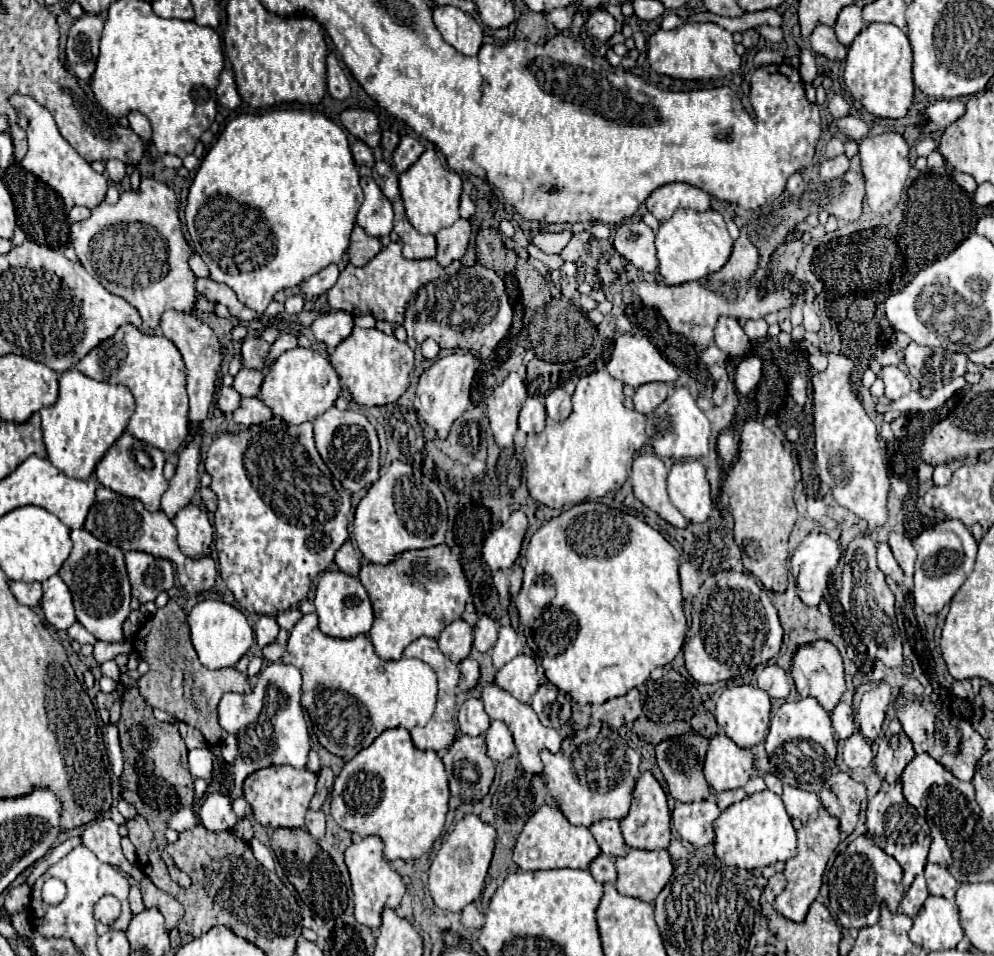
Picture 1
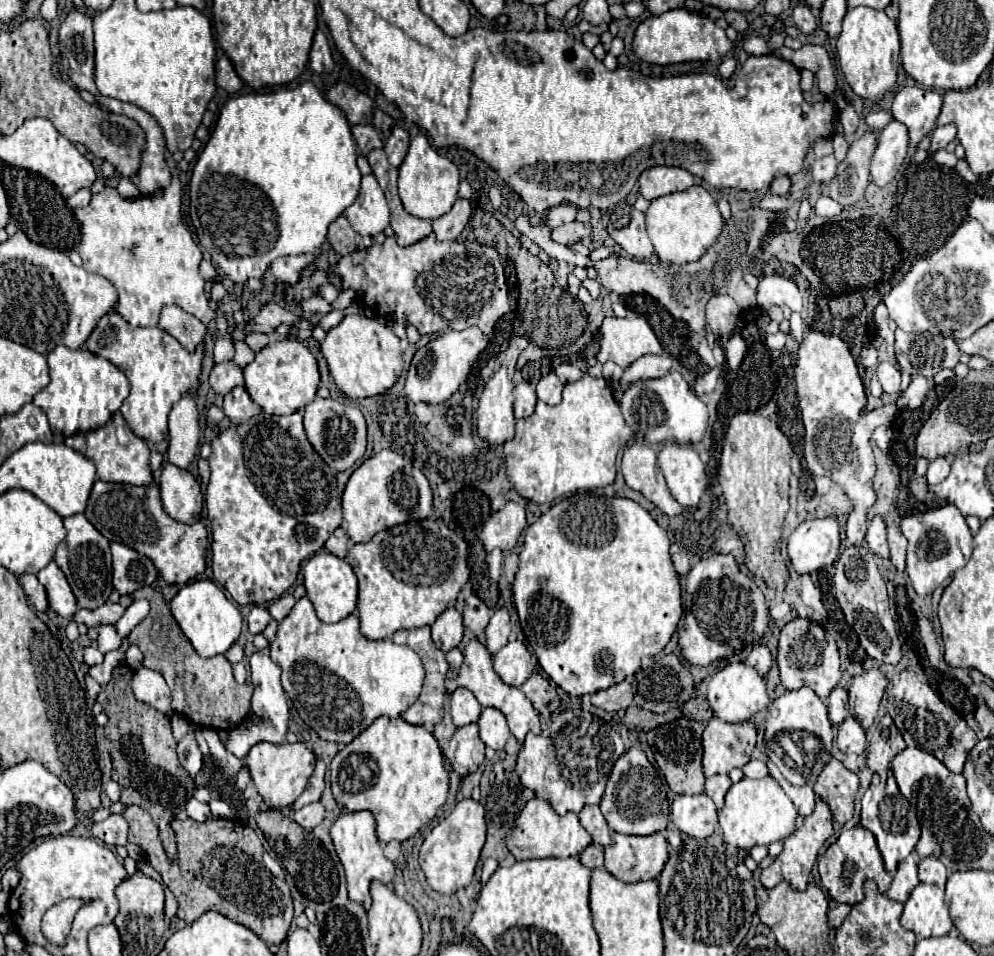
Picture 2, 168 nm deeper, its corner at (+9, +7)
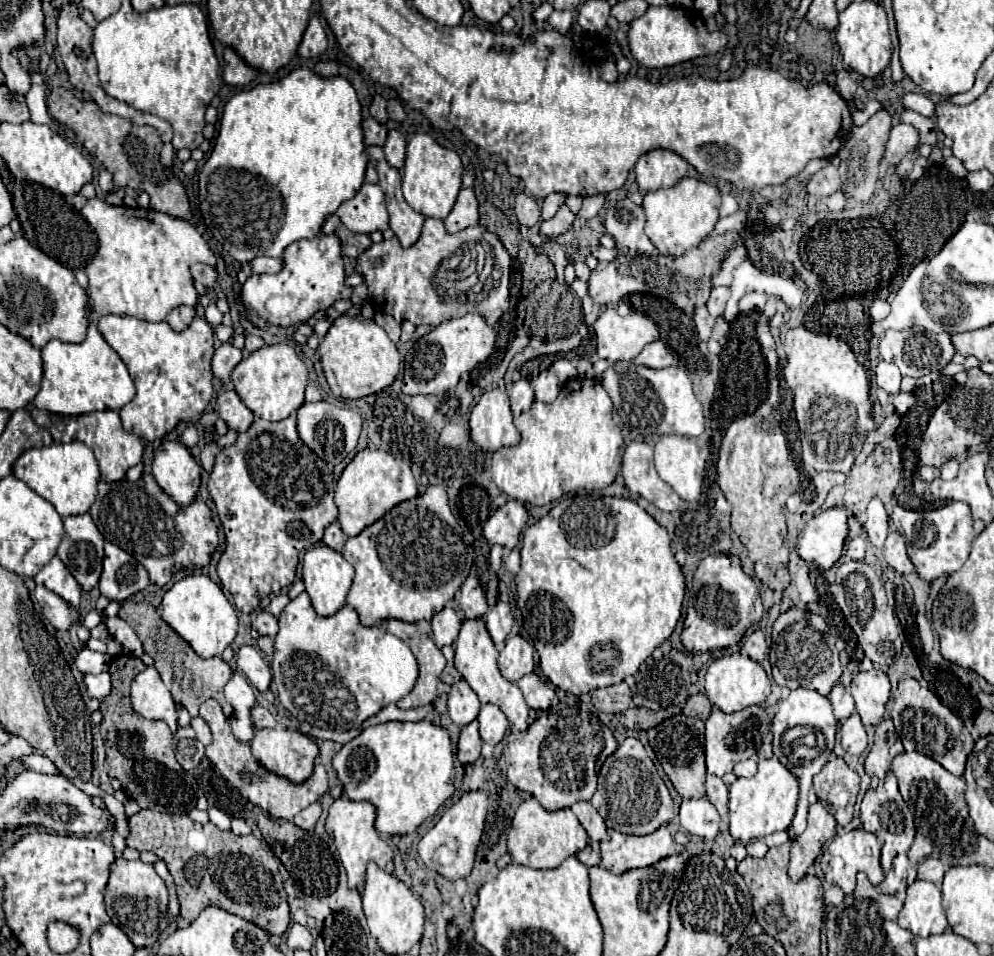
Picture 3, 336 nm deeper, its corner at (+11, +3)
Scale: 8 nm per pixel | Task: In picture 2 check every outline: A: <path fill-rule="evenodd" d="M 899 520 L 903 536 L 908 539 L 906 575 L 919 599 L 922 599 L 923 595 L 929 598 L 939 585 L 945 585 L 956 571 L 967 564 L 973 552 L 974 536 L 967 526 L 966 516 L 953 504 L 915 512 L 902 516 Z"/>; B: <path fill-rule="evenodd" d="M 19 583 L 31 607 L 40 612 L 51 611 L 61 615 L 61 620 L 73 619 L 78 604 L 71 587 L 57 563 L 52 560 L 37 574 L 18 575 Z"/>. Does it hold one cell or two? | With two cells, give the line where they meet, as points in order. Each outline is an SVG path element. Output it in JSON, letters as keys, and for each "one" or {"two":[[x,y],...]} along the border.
{"A":"one","B":{"two":[[36,574],[36,578],[45,590],[50,610]]}}

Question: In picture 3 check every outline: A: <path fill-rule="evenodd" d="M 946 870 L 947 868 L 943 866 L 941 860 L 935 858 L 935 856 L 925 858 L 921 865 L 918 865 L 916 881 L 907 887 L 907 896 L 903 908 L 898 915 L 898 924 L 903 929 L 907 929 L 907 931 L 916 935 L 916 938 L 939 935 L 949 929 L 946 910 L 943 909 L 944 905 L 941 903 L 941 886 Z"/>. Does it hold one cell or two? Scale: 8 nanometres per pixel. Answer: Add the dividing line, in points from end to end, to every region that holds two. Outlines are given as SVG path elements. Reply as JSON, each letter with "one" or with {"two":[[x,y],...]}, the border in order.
{"A":{"two":[[916,879],[928,880],[940,887]]}}

